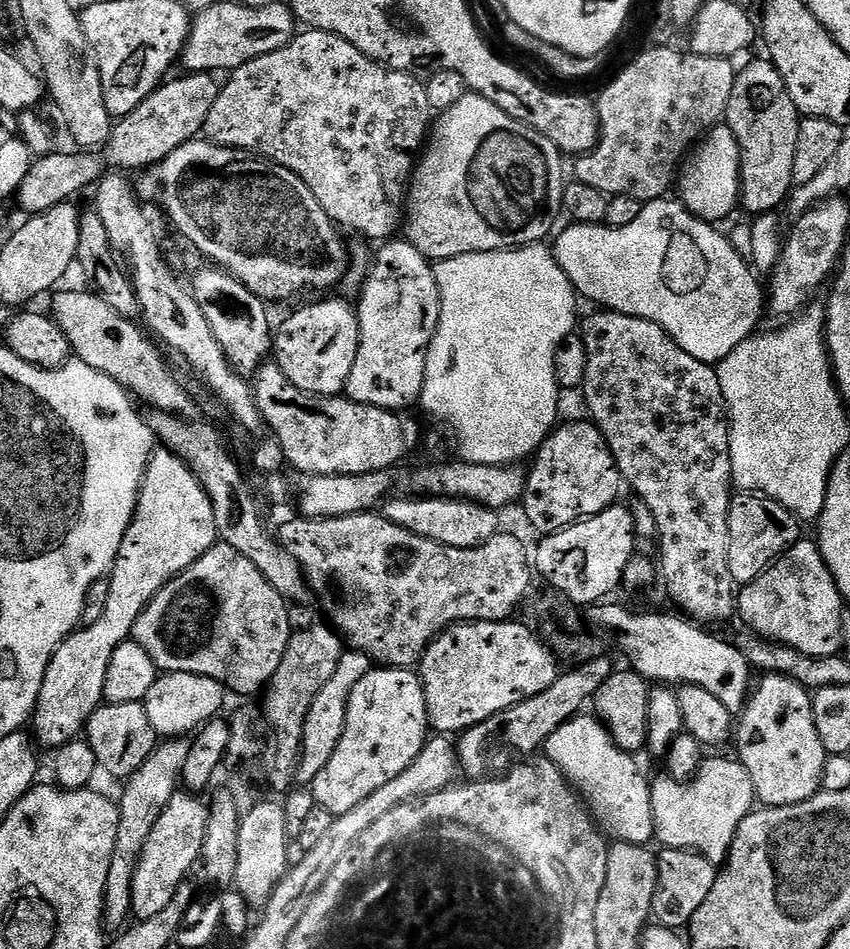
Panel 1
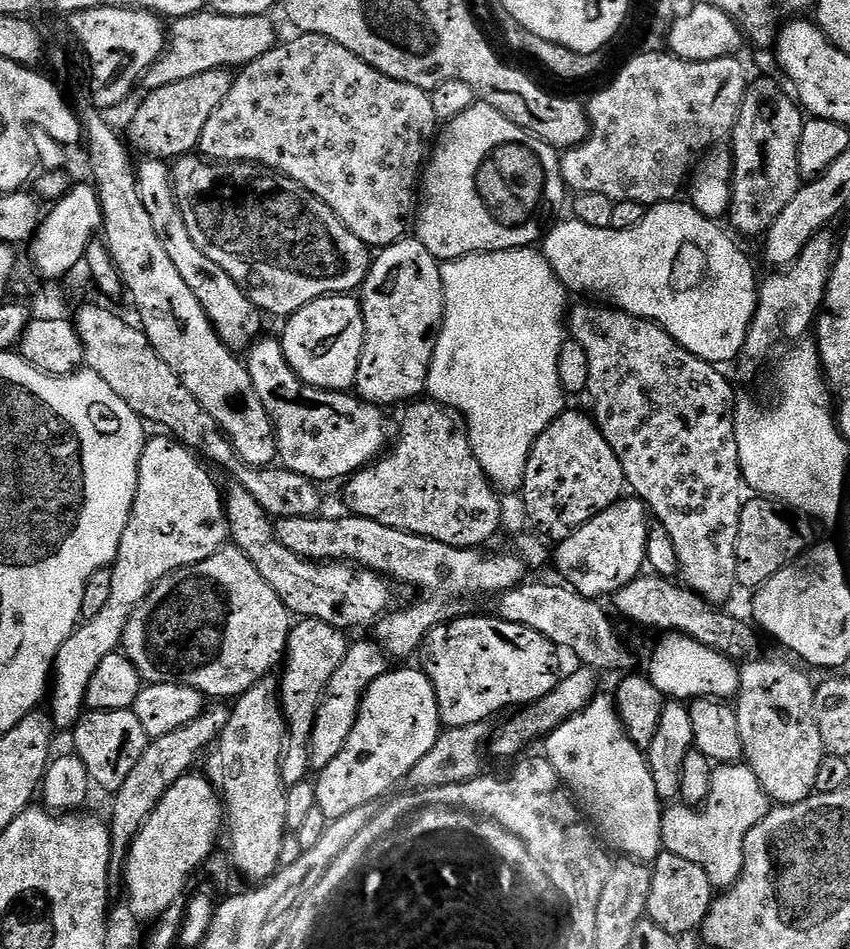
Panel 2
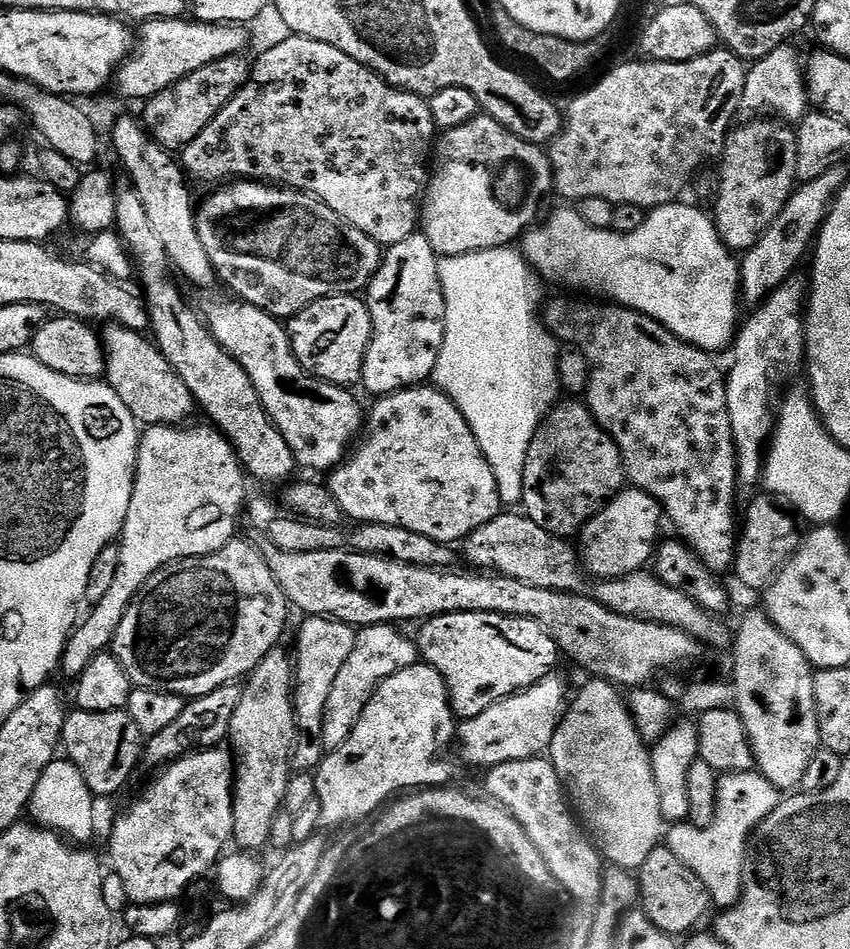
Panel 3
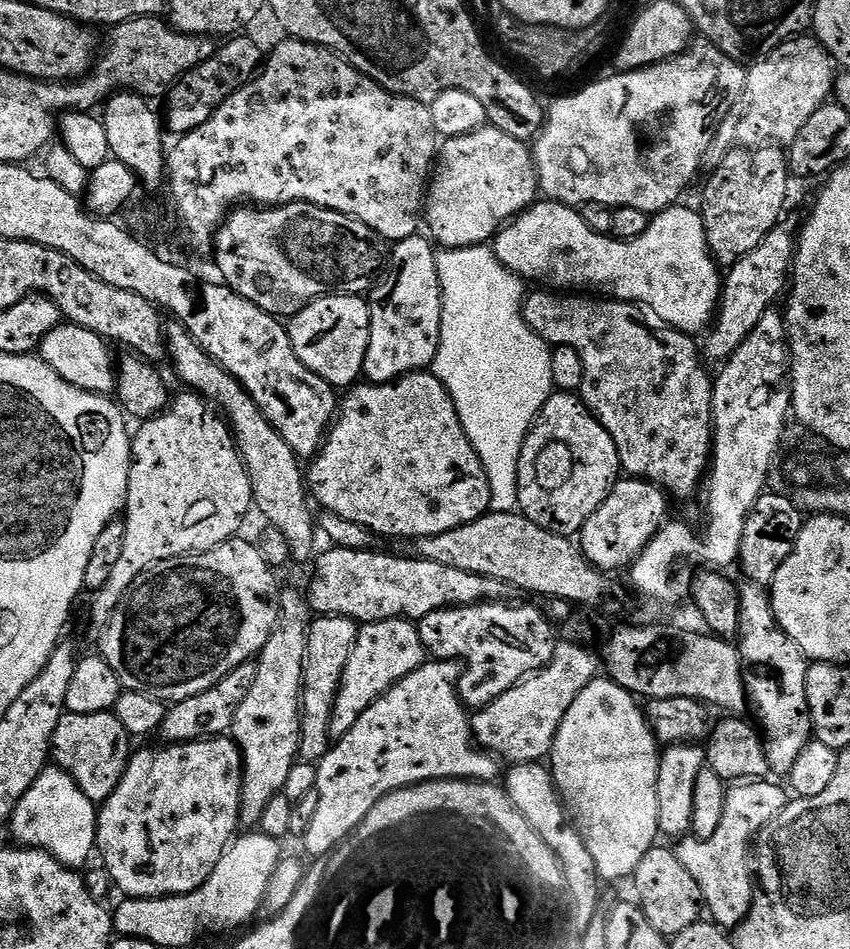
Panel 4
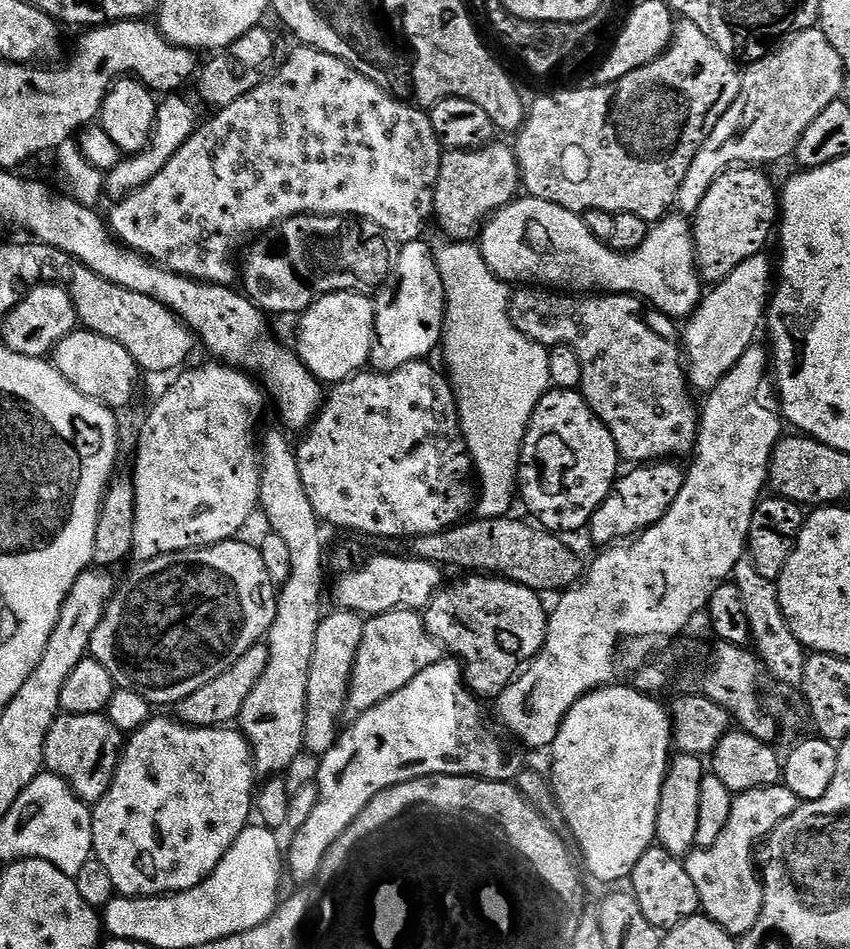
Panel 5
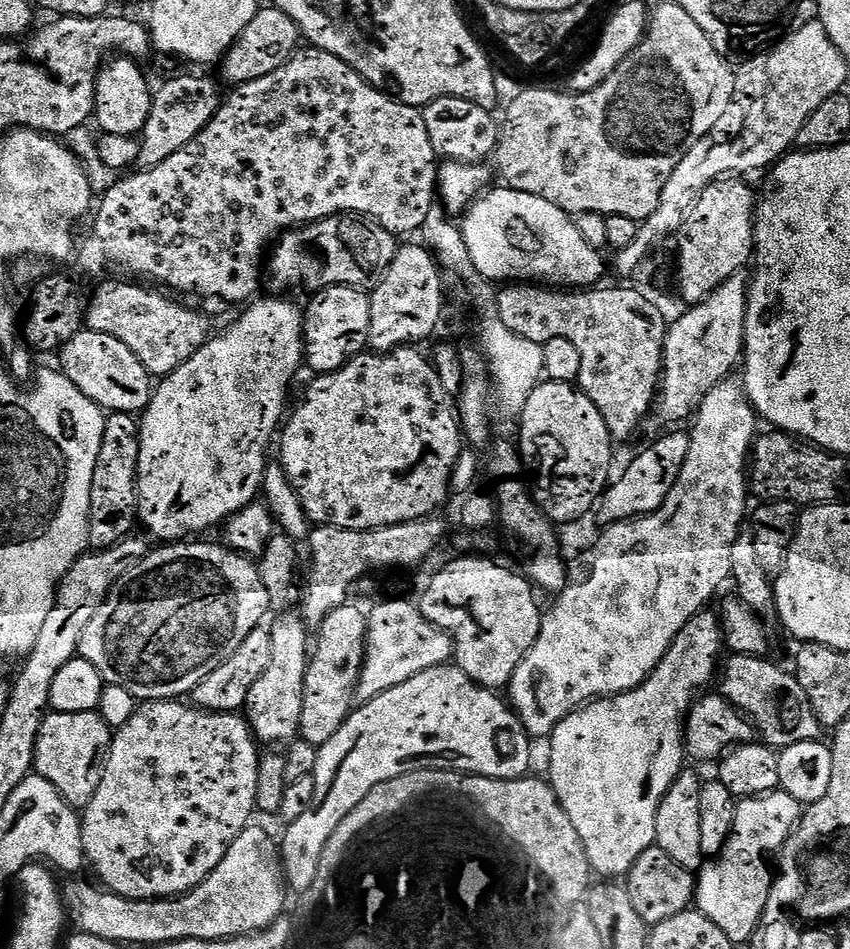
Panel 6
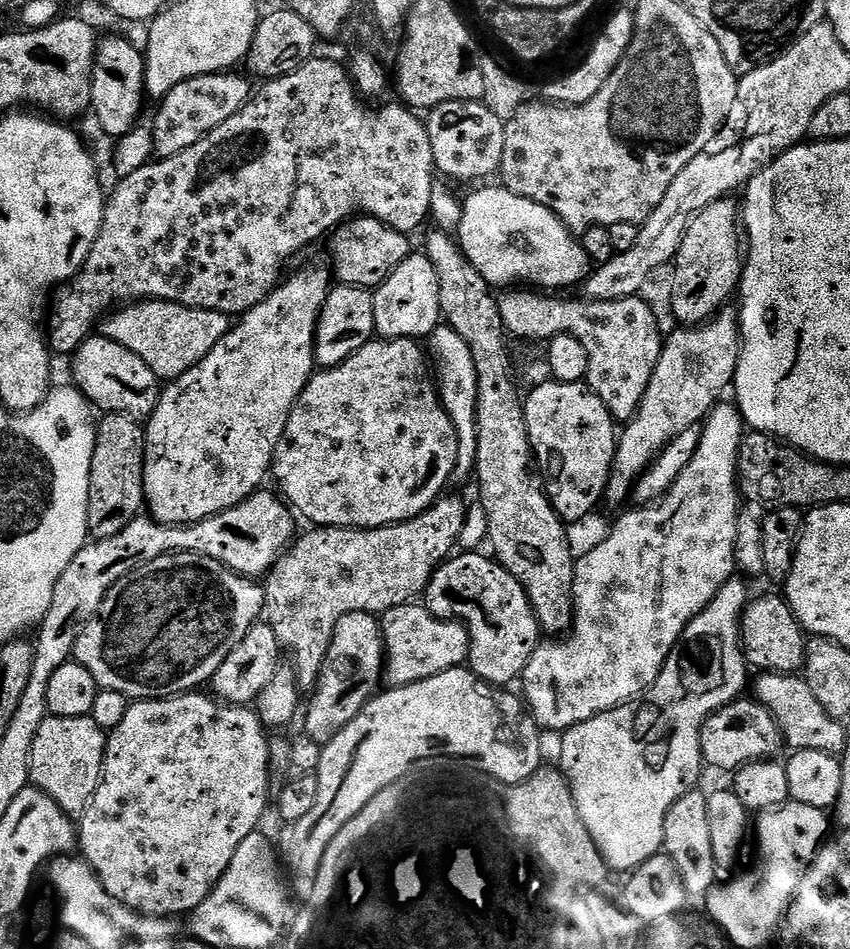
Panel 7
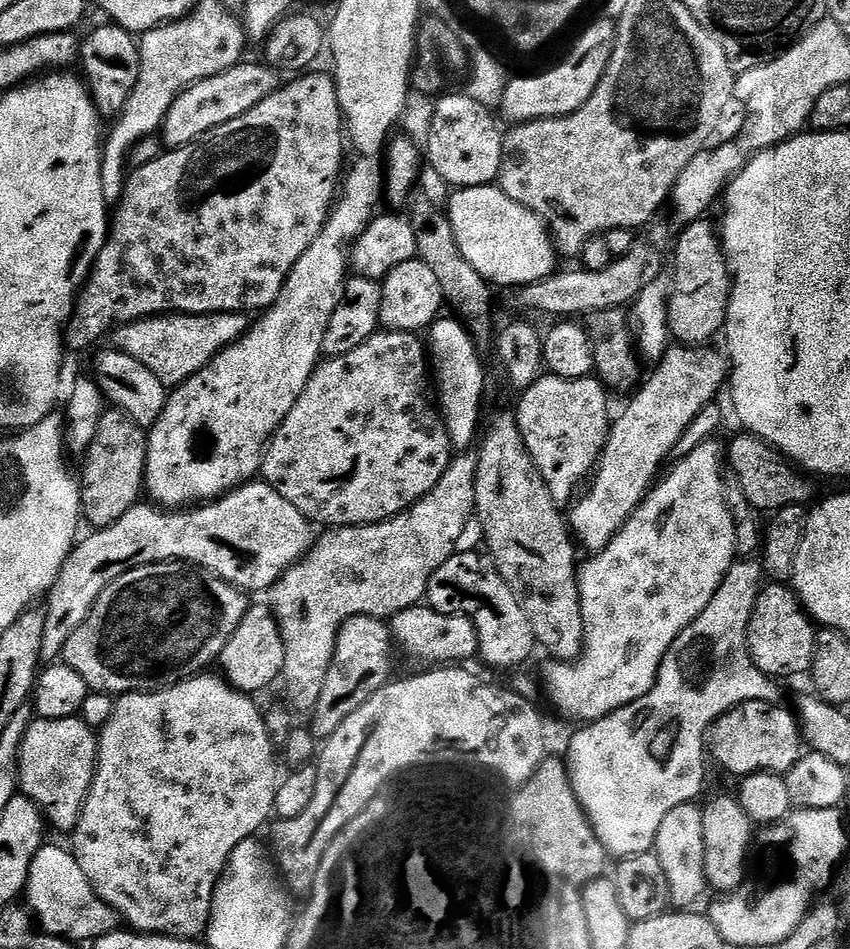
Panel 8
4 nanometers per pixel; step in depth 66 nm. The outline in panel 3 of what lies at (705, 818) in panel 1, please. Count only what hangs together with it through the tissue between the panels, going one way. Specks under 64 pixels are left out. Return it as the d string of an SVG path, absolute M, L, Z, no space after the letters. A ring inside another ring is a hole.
M726 772L717 782L716 813L708 826L699 828L689 822L676 822L667 829L666 847L698 874L702 886L706 886L709 901L715 907L717 904L717 909L733 908L740 901L750 837L780 805L781 799L781 789L775 788L761 772Z

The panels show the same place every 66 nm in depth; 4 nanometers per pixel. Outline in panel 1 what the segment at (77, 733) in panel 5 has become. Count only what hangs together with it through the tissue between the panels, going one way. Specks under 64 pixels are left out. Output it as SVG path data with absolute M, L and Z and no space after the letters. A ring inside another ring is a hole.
M105 702L88 719L86 743L94 750L96 763L103 771L105 768L112 776L127 778L137 772L142 762L146 762L146 758L150 758L158 743L158 737L154 726L150 726L150 718L146 715L143 703L109 704Z

